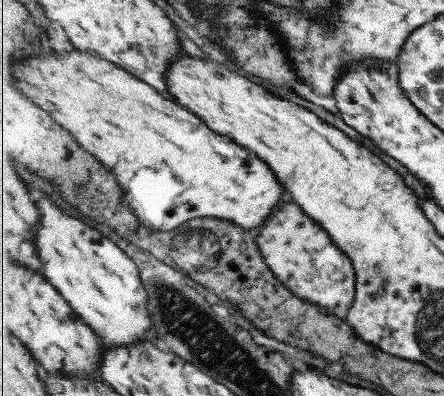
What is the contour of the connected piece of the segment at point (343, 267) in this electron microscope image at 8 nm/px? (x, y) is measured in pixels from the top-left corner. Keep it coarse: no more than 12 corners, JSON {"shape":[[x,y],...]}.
{"shape":[[280,202],[257,236],[298,297],[346,318],[356,269],[300,206]]}

